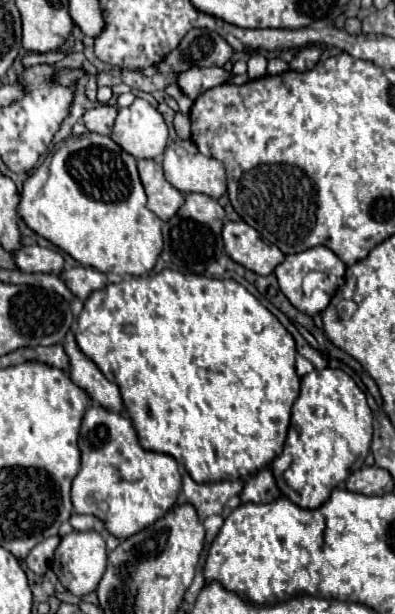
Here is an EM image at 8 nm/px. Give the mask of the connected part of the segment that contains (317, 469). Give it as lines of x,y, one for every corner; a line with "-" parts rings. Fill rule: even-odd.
340,368
314,370
302,378
300,396
292,406
292,422
284,442
284,452
278,458
274,458
272,474
282,494
288,496
296,506
318,508
326,502
332,488
336,488
340,482
348,478
348,474
354,470
352,466
368,454
370,442
372,442
372,412
366,404
366,394

